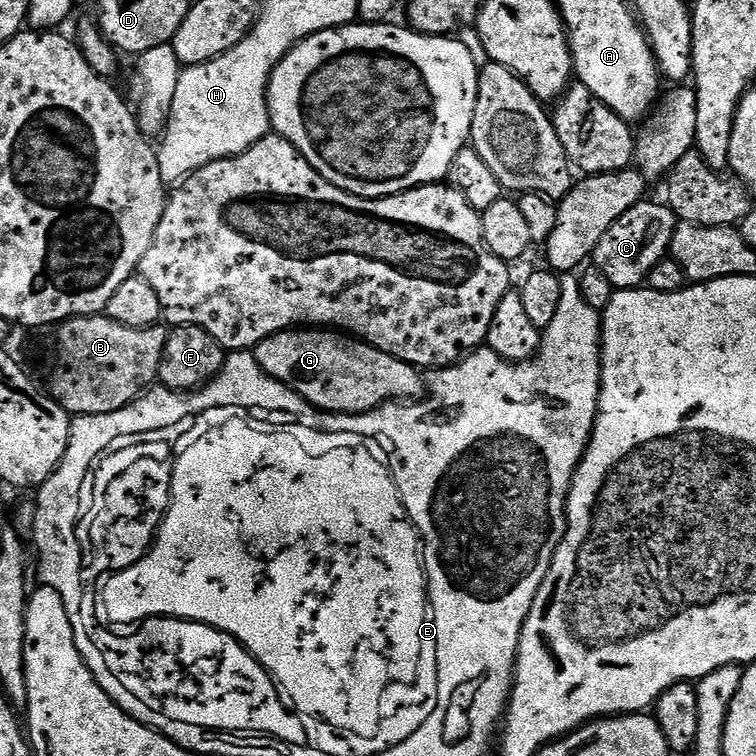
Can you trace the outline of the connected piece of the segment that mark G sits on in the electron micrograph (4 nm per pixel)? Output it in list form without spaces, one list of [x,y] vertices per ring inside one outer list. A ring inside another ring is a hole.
[[[340,330],[275,332],[256,345],[254,355],[270,379],[291,388],[322,412],[359,416],[384,404],[419,401],[426,392],[425,377],[411,364]]]

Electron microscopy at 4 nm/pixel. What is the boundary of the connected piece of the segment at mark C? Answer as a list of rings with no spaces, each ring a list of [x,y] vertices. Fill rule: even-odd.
[[[641,202],[626,210],[598,242],[594,253],[596,268],[609,280],[616,290],[639,288],[648,279],[648,275],[669,255],[672,239],[676,233],[677,219],[667,203],[648,204]]]

